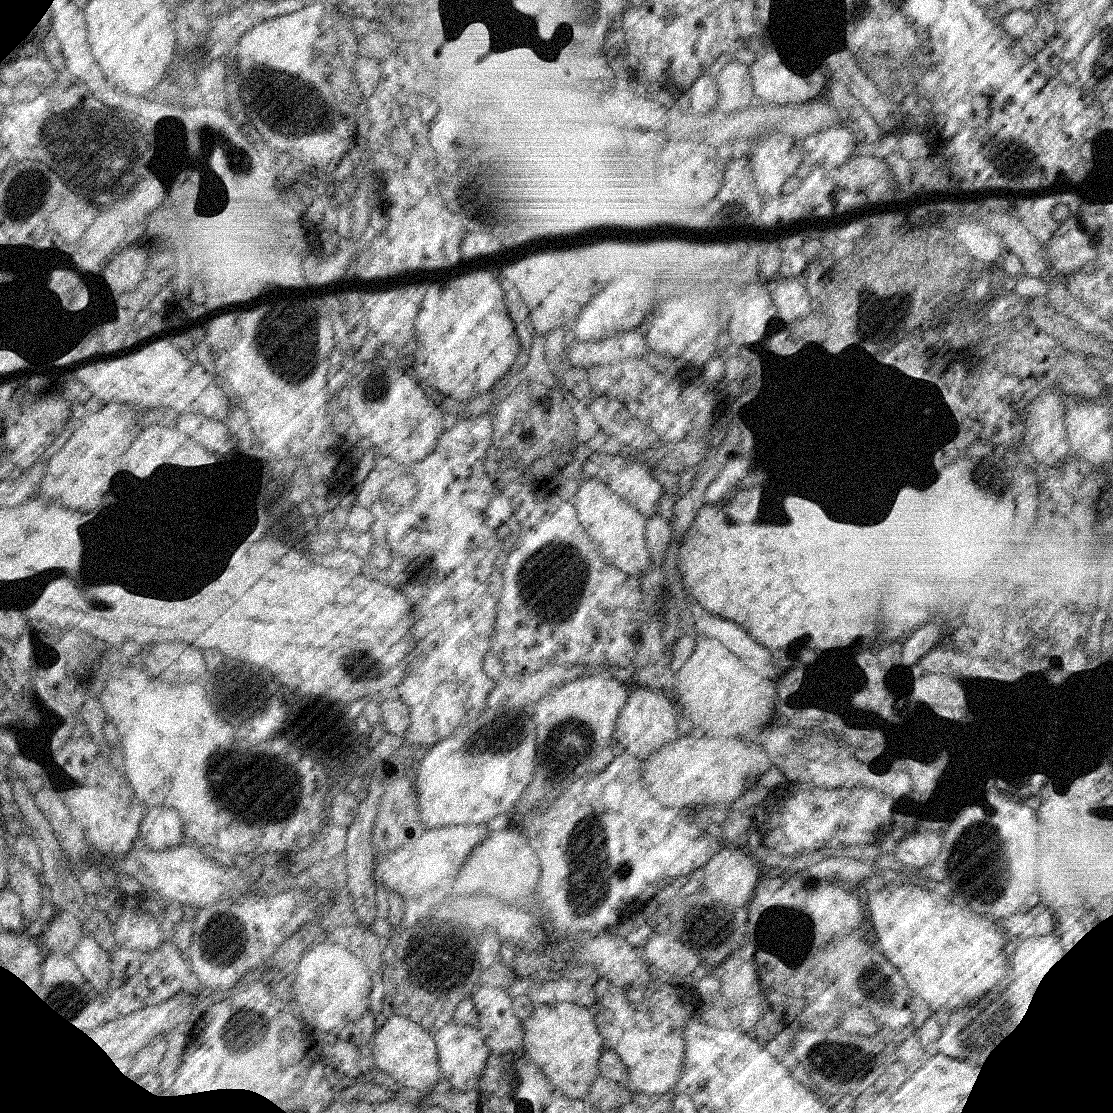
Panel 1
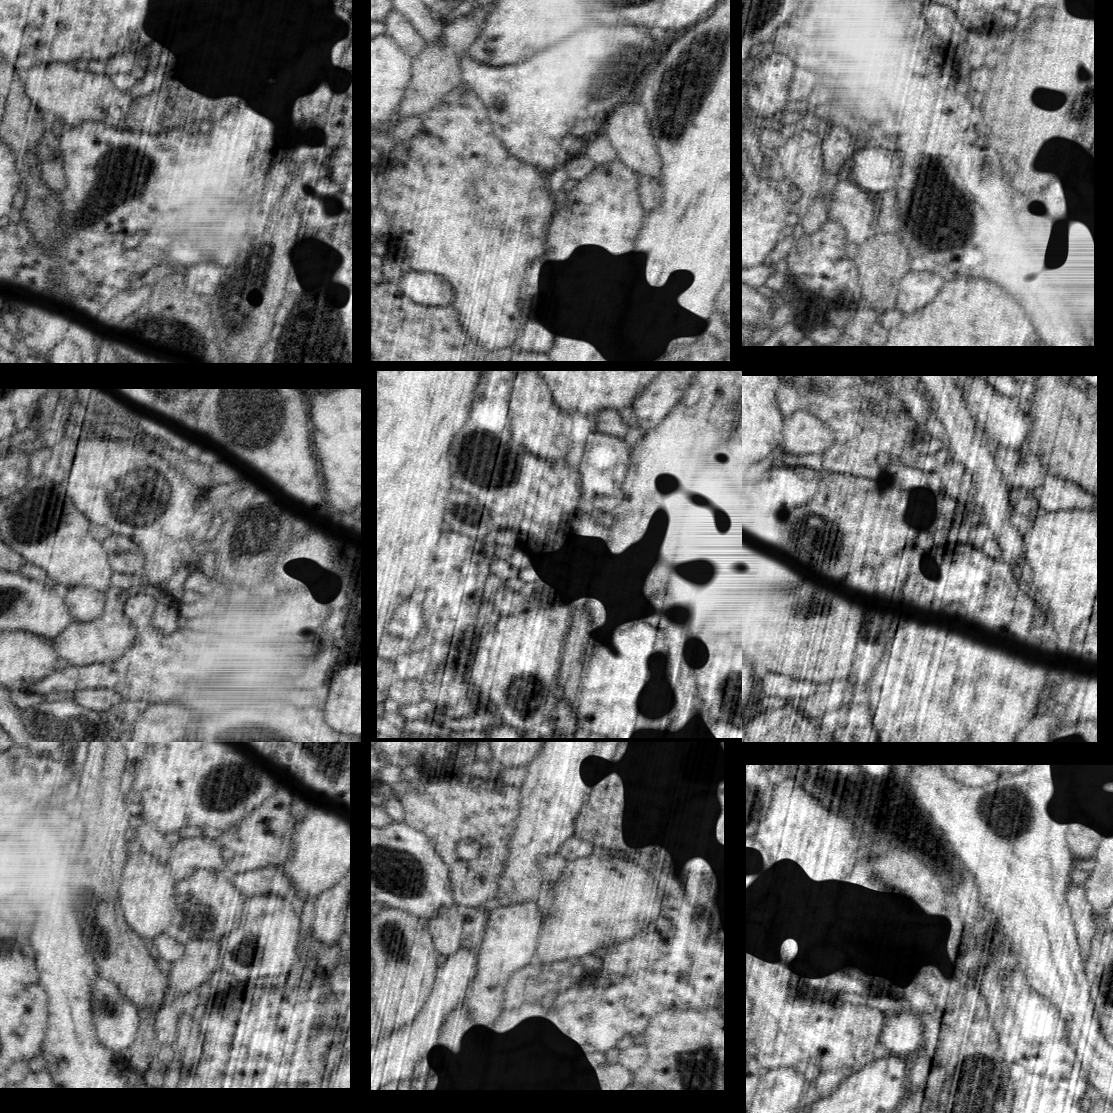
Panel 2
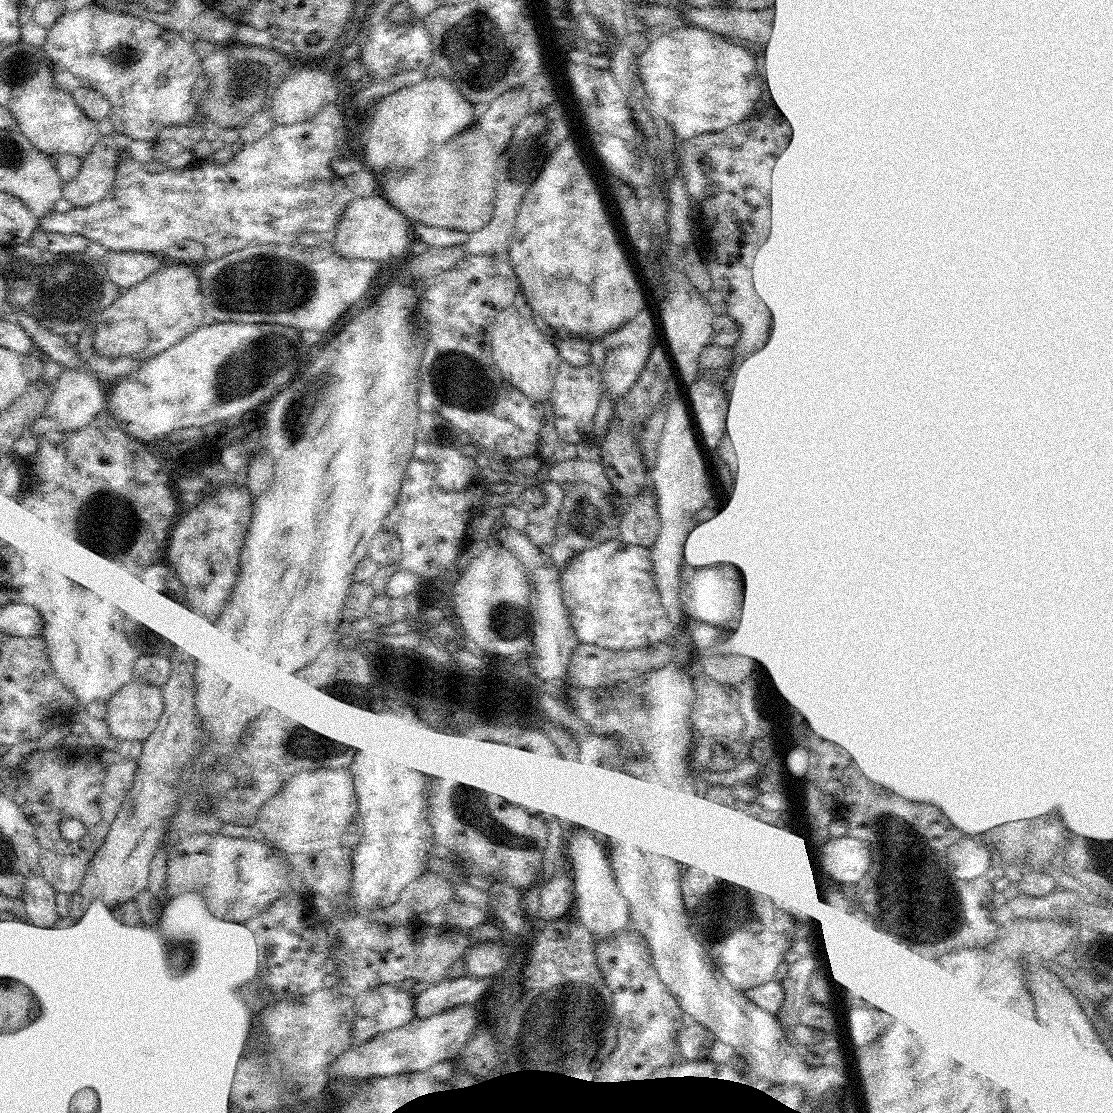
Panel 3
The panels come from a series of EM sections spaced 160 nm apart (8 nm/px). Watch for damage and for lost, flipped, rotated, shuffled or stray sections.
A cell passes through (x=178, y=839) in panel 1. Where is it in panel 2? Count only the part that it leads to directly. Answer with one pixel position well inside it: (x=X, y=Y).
(x=425, y=289)

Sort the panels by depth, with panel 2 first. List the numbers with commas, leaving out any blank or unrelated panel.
2, 3, 1

